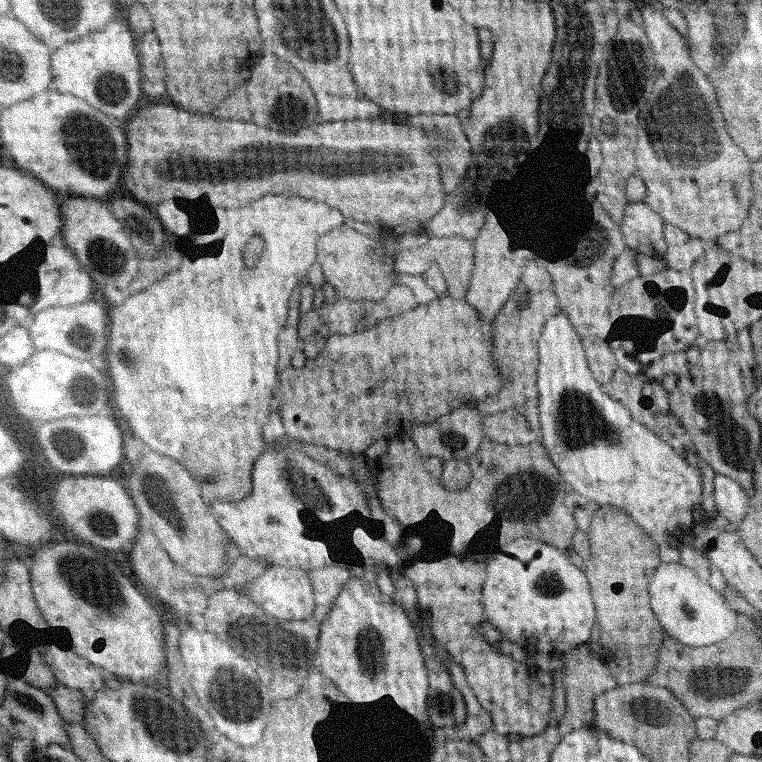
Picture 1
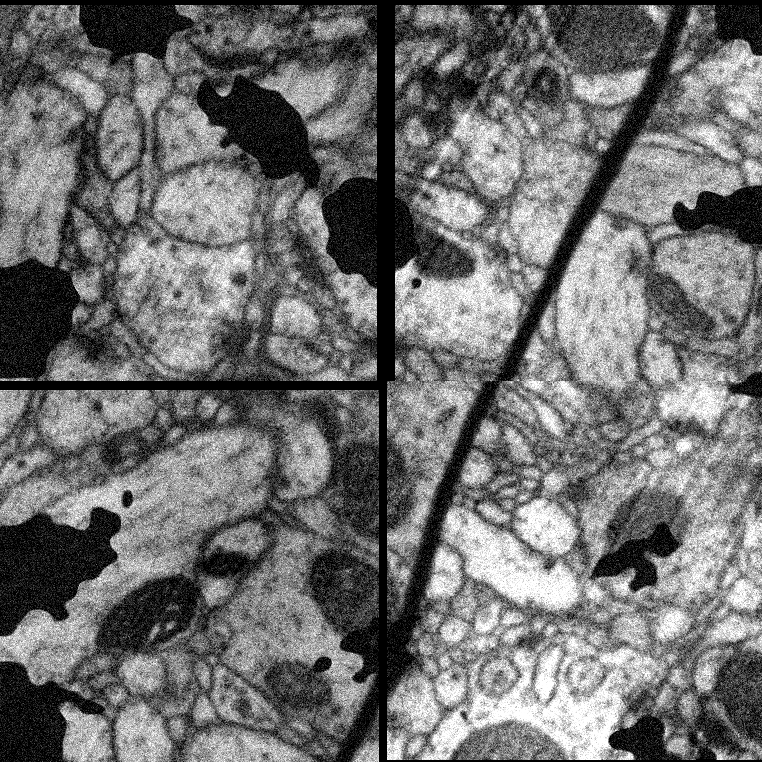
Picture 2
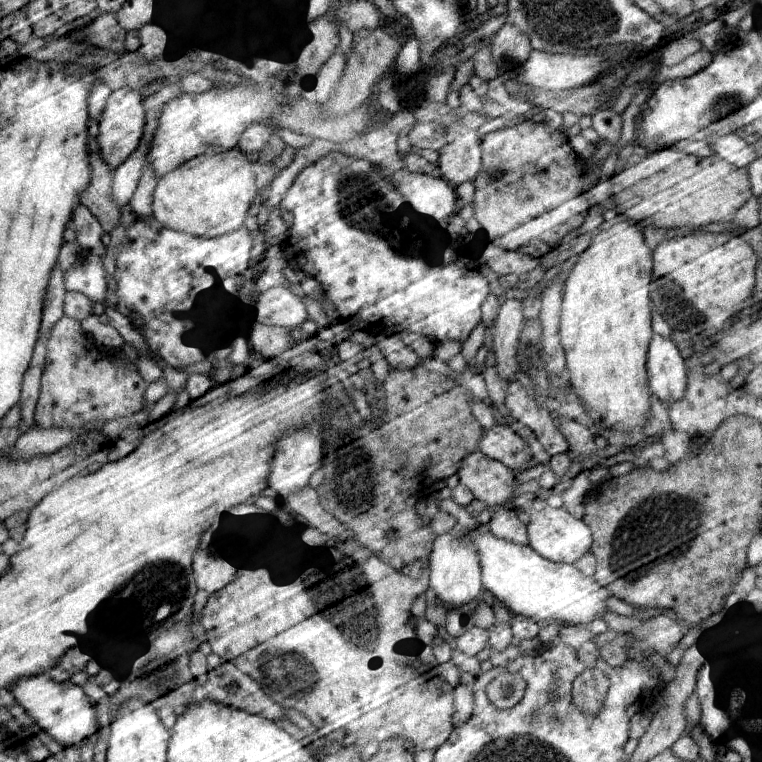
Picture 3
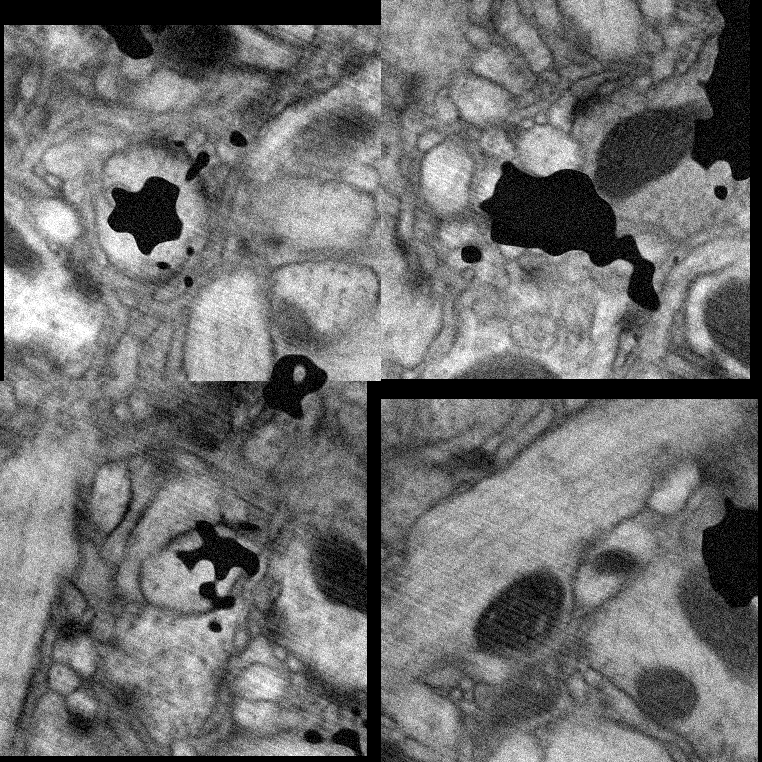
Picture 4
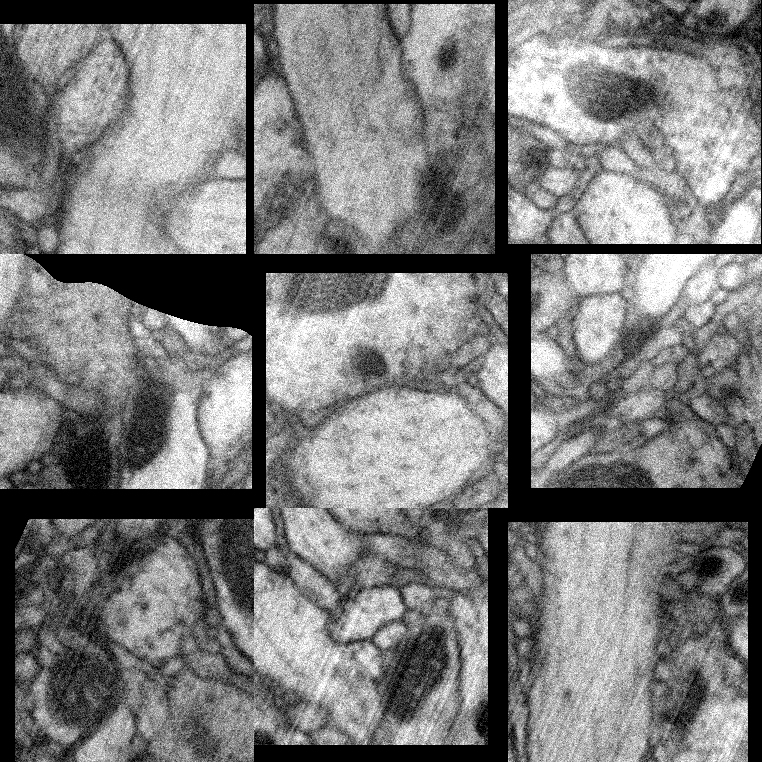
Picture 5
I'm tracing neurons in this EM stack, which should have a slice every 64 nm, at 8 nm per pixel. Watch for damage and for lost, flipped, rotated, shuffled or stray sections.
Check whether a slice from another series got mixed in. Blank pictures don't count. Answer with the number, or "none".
1

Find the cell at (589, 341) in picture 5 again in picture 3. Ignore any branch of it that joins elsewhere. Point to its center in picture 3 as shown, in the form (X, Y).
(505, 523)

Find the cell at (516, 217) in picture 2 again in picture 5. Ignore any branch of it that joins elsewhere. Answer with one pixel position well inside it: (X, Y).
(212, 724)

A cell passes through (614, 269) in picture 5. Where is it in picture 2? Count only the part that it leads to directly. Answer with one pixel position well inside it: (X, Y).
(544, 525)

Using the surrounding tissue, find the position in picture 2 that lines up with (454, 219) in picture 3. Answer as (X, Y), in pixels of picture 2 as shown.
(486, 232)

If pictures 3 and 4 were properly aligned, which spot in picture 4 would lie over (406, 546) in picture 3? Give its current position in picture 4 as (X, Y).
(393, 163)

